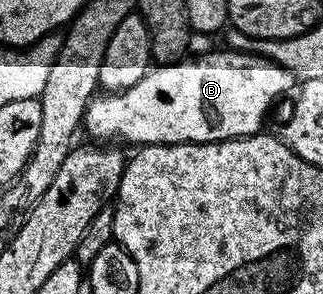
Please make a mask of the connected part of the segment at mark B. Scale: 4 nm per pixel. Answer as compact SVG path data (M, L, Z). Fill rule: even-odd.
M226 50L207 52L196 60L184 58L175 64L152 67L133 86L123 92L107 92L96 95L83 116L82 127L95 142L122 142L124 145L146 146L148 144L215 144L218 140L237 140L241 136L253 136L260 131L267 111L278 96L294 89L295 73L249 52Z

